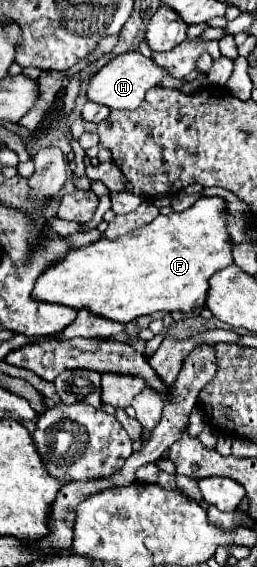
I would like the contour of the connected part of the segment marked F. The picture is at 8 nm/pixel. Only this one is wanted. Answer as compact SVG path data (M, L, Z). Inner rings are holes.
M199 197L195 205L185 211L175 211L171 215L159 215L149 225L131 231L119 239L99 239L97 243L73 249L63 261L49 267L35 283L33 297L37 301L59 303L75 309L91 309L95 315L129 323L141 315L151 315L155 311L181 311L189 313L201 309L207 303L209 277L227 265L233 265L233 245L227 229L227 203L221 197Z

